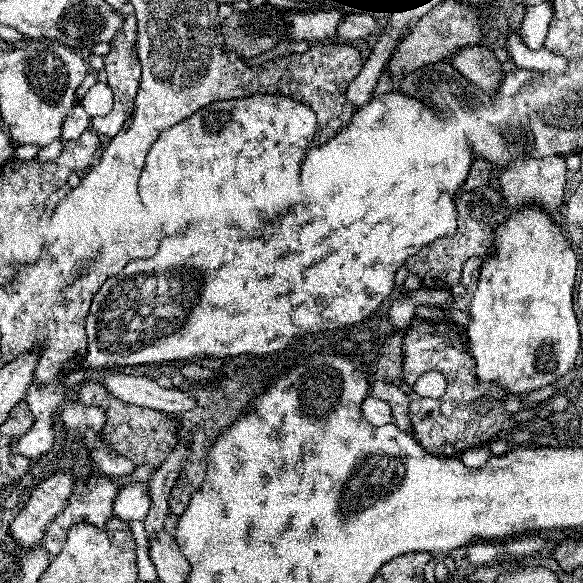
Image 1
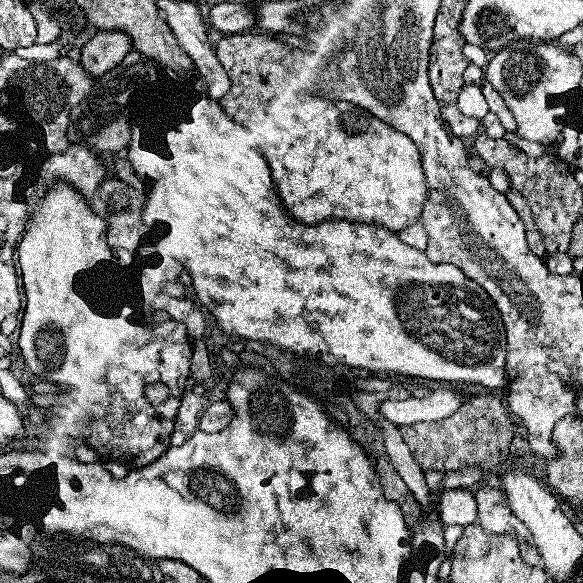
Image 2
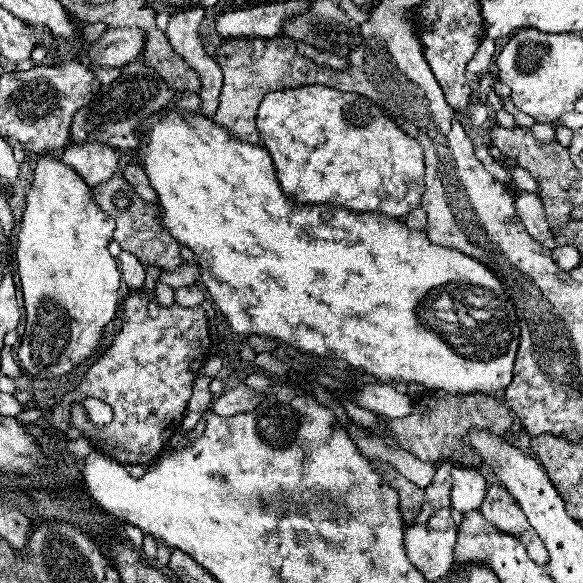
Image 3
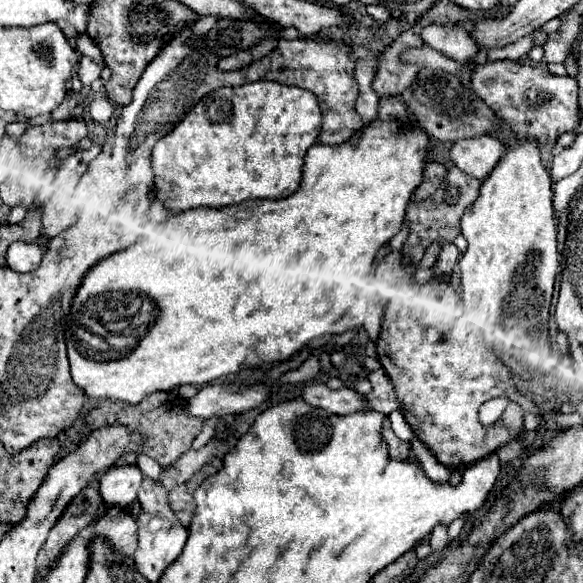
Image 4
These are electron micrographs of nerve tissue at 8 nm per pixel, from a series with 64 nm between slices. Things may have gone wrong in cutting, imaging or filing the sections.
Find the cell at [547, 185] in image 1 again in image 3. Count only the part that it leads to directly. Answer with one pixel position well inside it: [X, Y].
[96, 162]

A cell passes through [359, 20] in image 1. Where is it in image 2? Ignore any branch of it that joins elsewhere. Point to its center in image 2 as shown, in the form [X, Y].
[237, 18]

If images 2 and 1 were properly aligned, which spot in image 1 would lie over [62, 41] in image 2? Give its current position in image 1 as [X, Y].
[515, 50]

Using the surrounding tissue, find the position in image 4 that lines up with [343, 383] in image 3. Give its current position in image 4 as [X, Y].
[245, 385]

